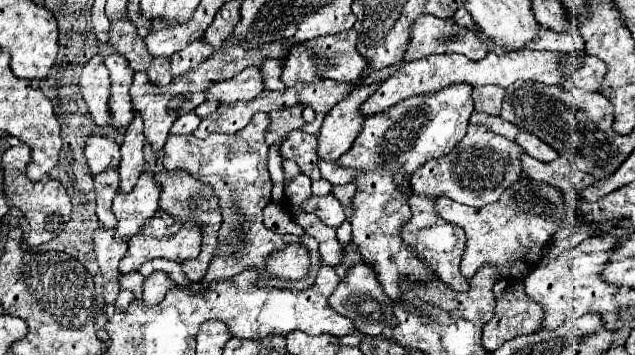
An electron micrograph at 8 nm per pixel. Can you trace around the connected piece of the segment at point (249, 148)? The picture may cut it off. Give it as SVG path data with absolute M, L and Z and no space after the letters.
M254 114L250 124L234 134L210 134L206 140L198 140L194 136L170 136L164 146L164 168L166 170L186 170L194 178L198 178L204 184L210 184L216 190L216 196L220 198L220 210L222 210L222 228L218 232L218 250L214 254L214 260L204 276L202 282L190 284L194 292L200 290L200 286L226 280L236 276L238 272L246 268L256 268L260 272L258 286L272 286L272 288L288 288L286 280L270 278L266 274L266 258L274 254L274 250L286 248L290 242L298 242L310 250L312 262L310 268L318 272L320 266L320 252L318 242L304 234L300 238L294 236L280 236L272 230L268 230L262 222L262 210L270 202L272 192L272 178L268 172L268 144L264 140L268 130L268 114Z

